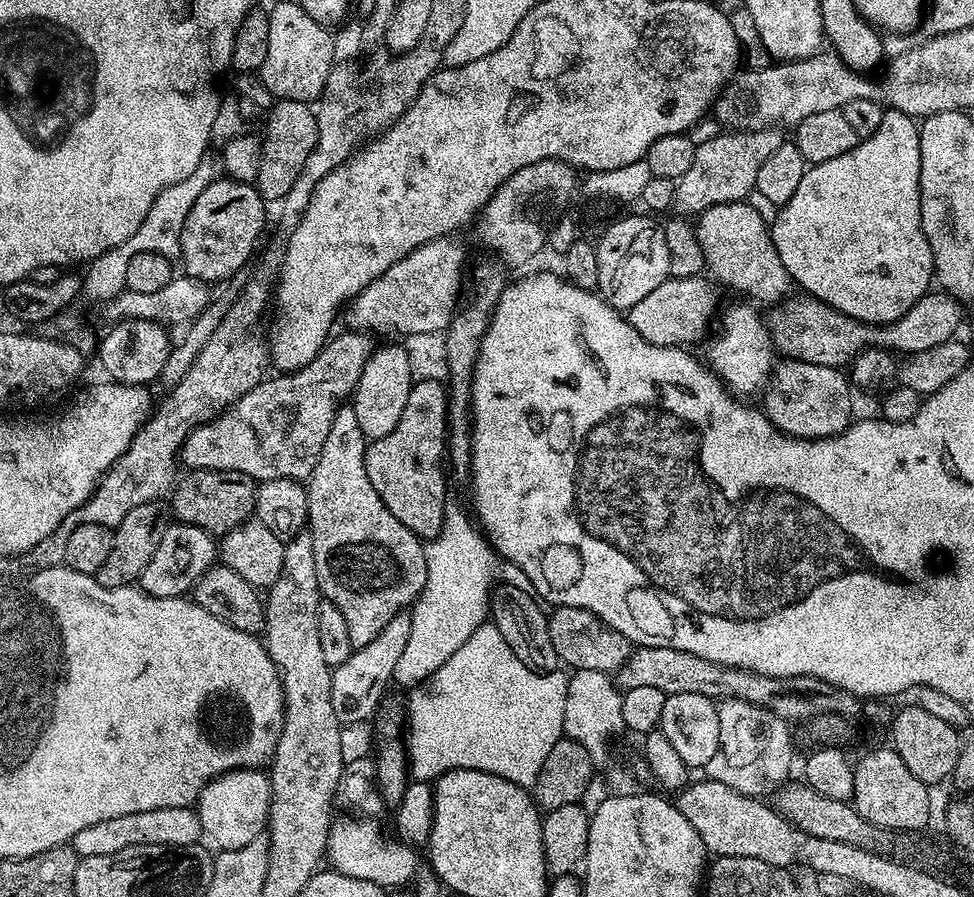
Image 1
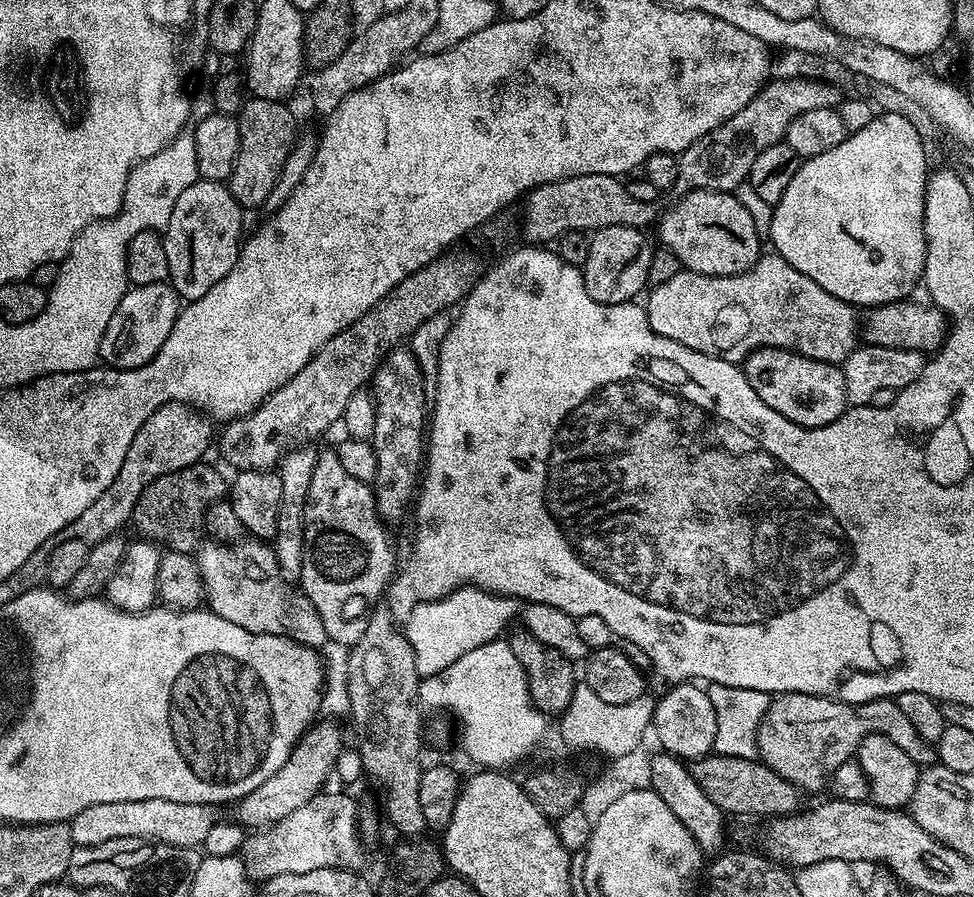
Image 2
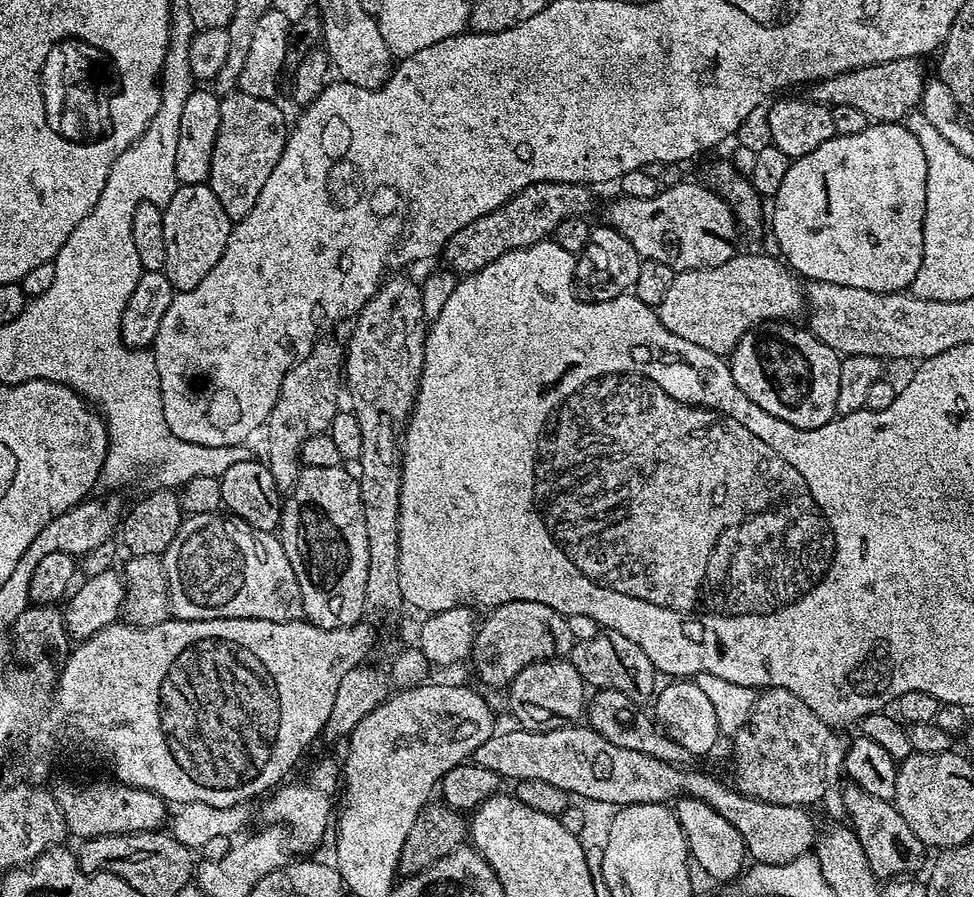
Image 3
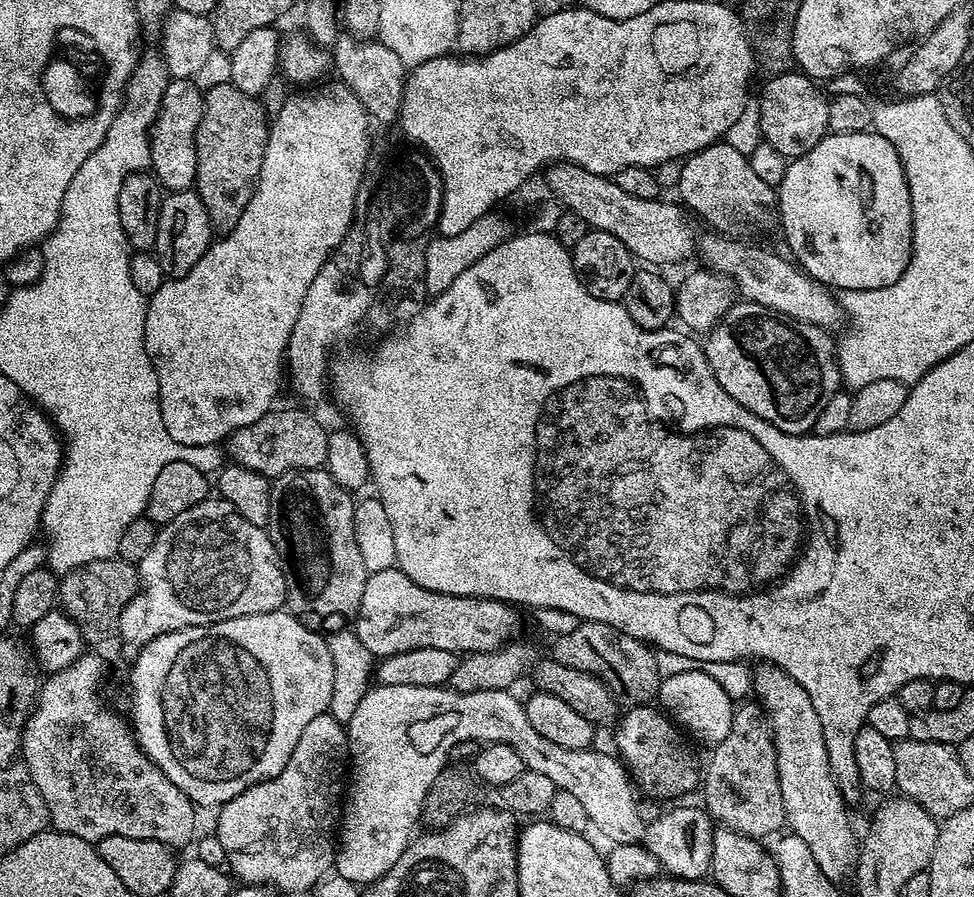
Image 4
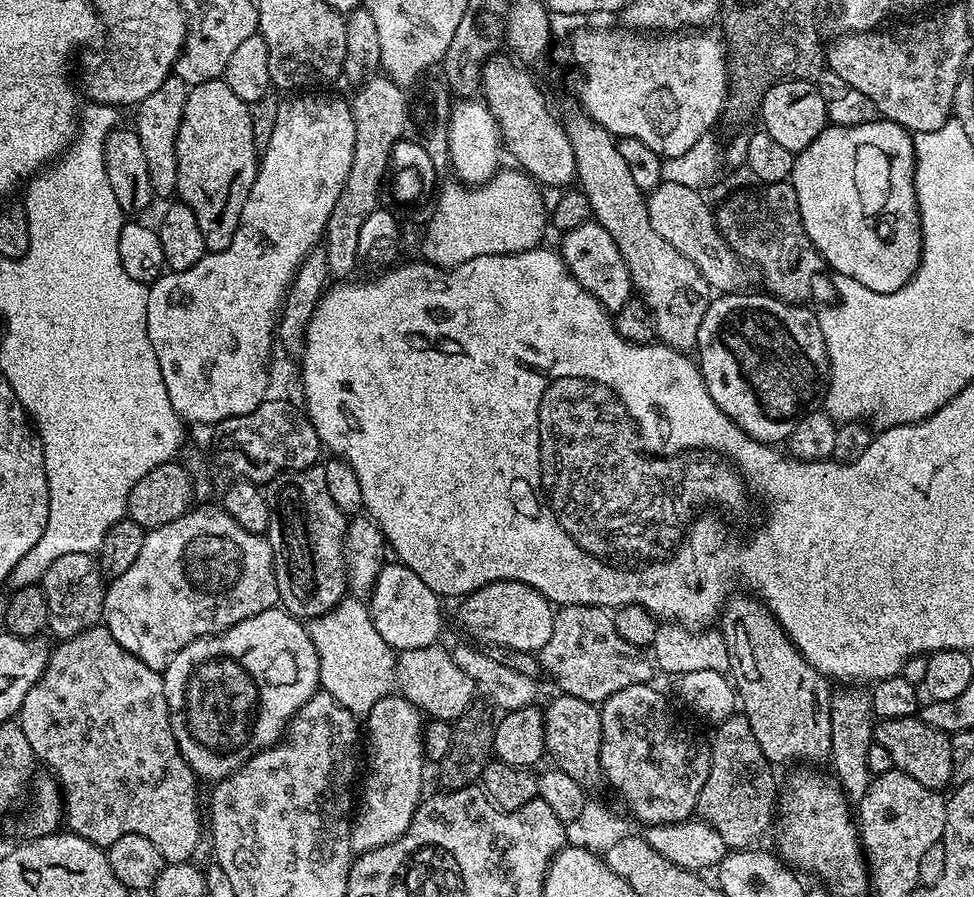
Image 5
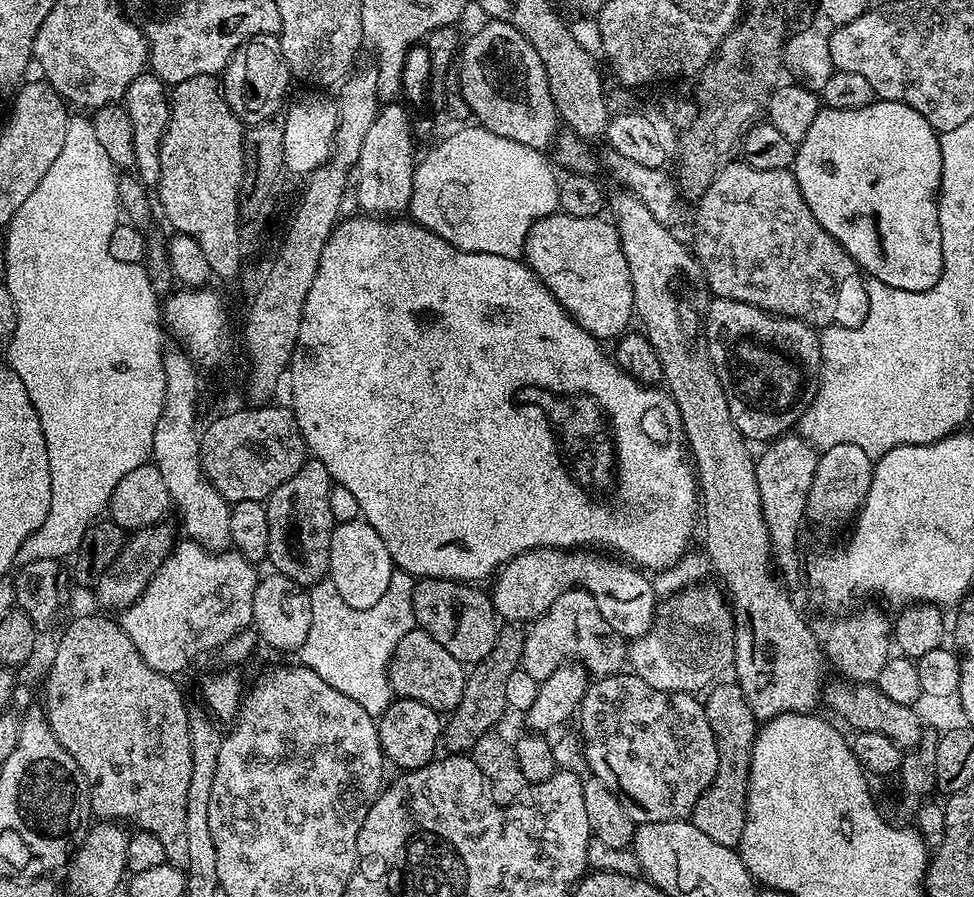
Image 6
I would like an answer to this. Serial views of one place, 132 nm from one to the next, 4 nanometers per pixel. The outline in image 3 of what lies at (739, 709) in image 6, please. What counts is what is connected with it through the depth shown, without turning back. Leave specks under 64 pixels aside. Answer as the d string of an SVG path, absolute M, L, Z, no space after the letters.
M766 688L757 695L754 710L742 730L738 730L732 744L732 756L736 759L736 791L756 800L769 800L778 806L812 806L816 804L836 783L839 785L844 770L846 740L839 736L833 725L822 722L802 698L790 694L785 688Z

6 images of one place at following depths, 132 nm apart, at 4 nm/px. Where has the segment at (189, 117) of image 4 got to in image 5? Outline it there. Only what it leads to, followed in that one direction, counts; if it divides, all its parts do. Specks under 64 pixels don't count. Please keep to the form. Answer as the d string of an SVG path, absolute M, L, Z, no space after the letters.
M171 74L162 82L158 90L154 90L135 109L136 124L134 130L138 134L138 142L142 142L142 151L146 153L146 170L150 170L150 186L153 197L176 196L178 186L178 158L176 143L178 142L178 126L182 126L182 114L186 110L186 98L189 85L181 76Z

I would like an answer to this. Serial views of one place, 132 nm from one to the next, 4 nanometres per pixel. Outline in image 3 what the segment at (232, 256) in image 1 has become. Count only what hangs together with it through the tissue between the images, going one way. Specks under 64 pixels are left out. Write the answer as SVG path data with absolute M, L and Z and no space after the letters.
M207 182L203 184L180 184L168 204L163 205L162 234L166 242L164 275L176 292L194 290L226 250L226 242L232 233L233 220L222 210L214 190Z

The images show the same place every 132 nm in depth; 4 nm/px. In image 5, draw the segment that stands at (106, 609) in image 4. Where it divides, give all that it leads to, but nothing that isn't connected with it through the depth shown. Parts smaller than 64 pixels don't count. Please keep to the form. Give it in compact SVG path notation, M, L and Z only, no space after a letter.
M66 554L50 562L50 570L46 570L39 585L46 594L47 631L53 632L57 641L74 638L74 634L82 634L82 630L90 630L101 623L104 615L106 577L100 571L95 555Z

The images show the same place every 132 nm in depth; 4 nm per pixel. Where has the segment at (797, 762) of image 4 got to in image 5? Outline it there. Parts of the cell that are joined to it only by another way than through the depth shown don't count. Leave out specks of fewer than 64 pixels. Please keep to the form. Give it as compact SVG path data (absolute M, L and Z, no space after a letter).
M733 595L725 603L722 615L718 620L719 631L724 634L728 647L730 676L738 693L742 714L750 722L750 730L754 730L754 738L758 738L758 746L762 746L762 754L766 754L769 764L792 764L795 760L829 759L831 750L831 698L828 690L829 681L794 646L794 642L784 631L771 610L755 595Z

